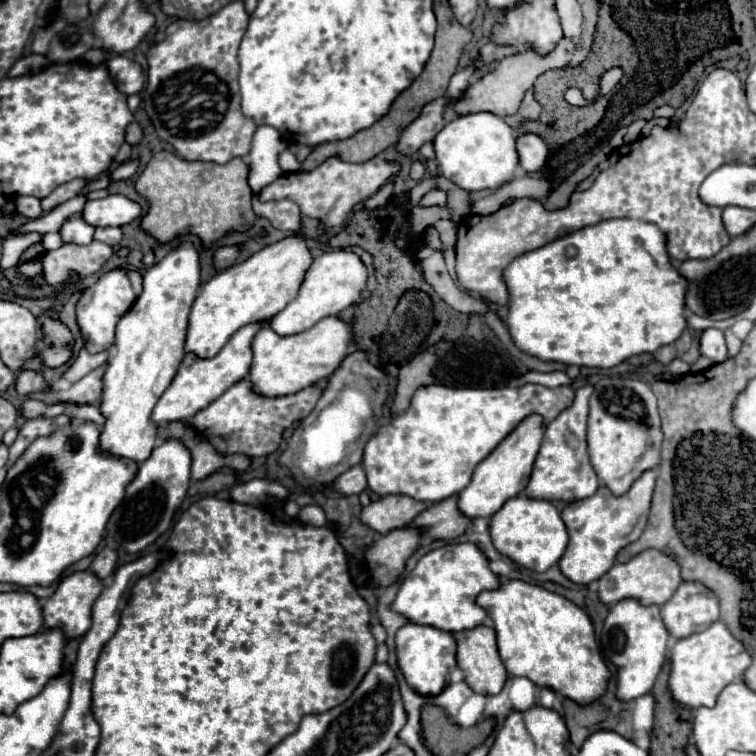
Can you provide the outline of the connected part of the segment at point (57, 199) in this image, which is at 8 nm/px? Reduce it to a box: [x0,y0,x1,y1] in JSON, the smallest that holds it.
[41,180,75,212]

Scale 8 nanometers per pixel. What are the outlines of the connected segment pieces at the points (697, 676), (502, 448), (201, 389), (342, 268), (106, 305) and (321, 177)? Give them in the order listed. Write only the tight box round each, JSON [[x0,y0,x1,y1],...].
[[669,622,751,708],[459,414,547,518],[151,320,269,424],[271,248,369,336],[77,270,141,352],[259,156,401,226]]

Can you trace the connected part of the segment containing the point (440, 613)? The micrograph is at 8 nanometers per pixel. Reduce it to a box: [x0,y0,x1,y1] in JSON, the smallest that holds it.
[391,544,501,632]

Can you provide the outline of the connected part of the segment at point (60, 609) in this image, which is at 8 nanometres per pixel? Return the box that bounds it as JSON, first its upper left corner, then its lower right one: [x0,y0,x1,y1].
[41,570,103,638]

